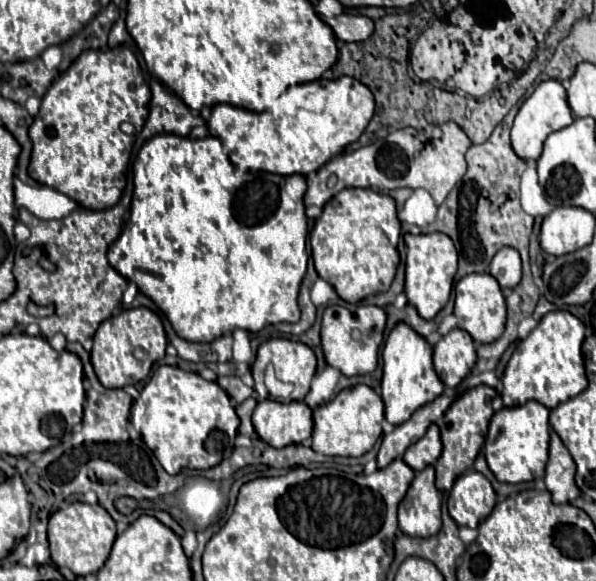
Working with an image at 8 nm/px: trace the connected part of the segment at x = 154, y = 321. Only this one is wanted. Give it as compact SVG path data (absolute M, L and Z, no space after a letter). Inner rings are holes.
M141 306L123 310L119 316L107 318L93 336L93 350L91 350L91 364L97 372L99 382L105 388L123 388L127 384L137 384L145 380L151 372L153 362L165 356L167 336L161 324L161 318Z

